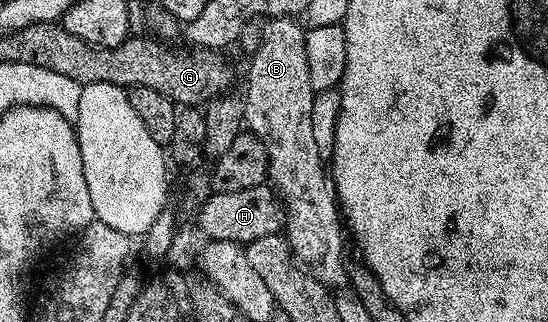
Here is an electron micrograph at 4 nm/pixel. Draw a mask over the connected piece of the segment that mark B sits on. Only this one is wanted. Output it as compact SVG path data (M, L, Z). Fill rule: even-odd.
M276 17L267 24L265 29L264 40L258 47L257 51L250 55L250 61L252 64L248 67L248 88L244 91L244 97L242 97L242 104L244 109L244 123L246 124L247 130L251 134L257 135L262 141L262 145L266 149L268 154L268 178L267 182L271 184L277 195L280 197L281 203L284 204L286 212L286 238L288 244L292 246L292 255L296 259L297 263L308 272L309 275L324 284L329 289L340 289L336 287L345 286L348 283L348 267L346 262L344 263L344 235L346 239L346 227L342 222L342 212L340 210L340 204L336 201L336 189L332 186L332 180L329 172L326 170L326 159L320 156L322 151L322 144L318 141L314 141L314 134L312 125L312 110L314 109L314 101L312 86L310 85L310 73L306 66L306 41L304 40L305 28L299 27L296 24L297 20L292 17Z

